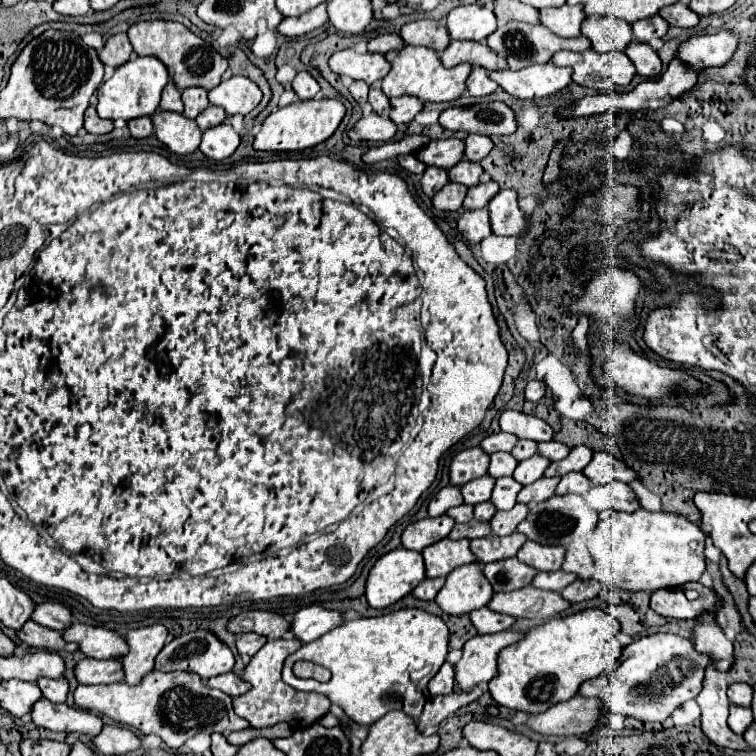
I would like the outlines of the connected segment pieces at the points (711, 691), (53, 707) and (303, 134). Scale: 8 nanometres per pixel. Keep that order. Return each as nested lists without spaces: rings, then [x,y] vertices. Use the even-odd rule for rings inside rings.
[[[712,666],[706,668],[704,688],[698,694],[696,702],[702,708],[702,730],[704,734],[720,748],[730,750],[748,750],[748,744],[742,736],[736,736],[728,724],[728,674],[714,670]]]
[[[44,698],[36,700],[30,714],[36,726],[48,728],[52,732],[82,732],[88,736],[96,736],[102,730],[100,716],[88,710],[70,708],[66,704],[52,704]]]
[[[328,98],[306,100],[306,102],[298,100],[290,106],[274,110],[262,122],[262,130],[254,138],[254,148],[262,150],[262,152],[294,152],[294,150],[312,148],[312,146],[328,140],[334,134],[334,130],[342,122],[344,114],[346,114],[346,108],[338,100],[328,100]]]

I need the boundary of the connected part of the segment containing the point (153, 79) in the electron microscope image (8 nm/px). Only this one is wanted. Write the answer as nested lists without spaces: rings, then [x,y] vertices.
[[[132,58],[128,60],[124,66],[116,68],[114,76],[110,80],[106,80],[96,96],[98,96],[98,104],[96,110],[102,118],[106,120],[132,120],[132,118],[140,118],[140,116],[152,116],[152,112],[156,112],[158,104],[160,104],[160,94],[164,90],[164,86],[168,84],[168,70],[164,68],[164,64],[156,58]]]

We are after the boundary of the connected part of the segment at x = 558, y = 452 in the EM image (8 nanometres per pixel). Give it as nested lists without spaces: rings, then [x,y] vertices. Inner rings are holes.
[[[550,440],[550,442],[540,442],[538,444],[538,454],[556,462],[556,460],[564,460],[564,456],[568,456],[570,452],[570,446],[562,444],[562,442],[556,442],[556,440]]]

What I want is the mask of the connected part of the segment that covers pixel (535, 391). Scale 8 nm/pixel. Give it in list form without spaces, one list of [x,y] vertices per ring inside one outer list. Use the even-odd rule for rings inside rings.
[[[530,380],[530,382],[526,384],[526,390],[524,390],[526,400],[530,400],[530,402],[540,402],[540,400],[544,398],[544,394],[546,394],[546,384],[544,384],[544,382],[540,382],[540,380]]]

